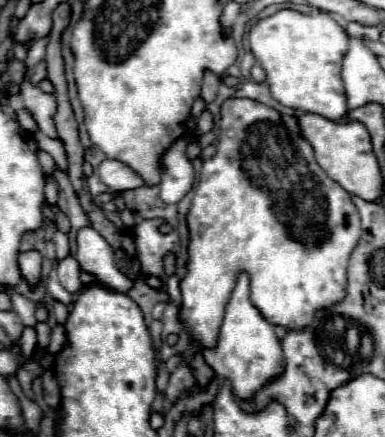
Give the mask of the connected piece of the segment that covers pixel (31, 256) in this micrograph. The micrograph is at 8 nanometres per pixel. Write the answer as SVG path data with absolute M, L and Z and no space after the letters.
M24 251L18 255L18 265L22 277L26 277L32 285L40 281L40 267L42 267L42 255L38 251Z

